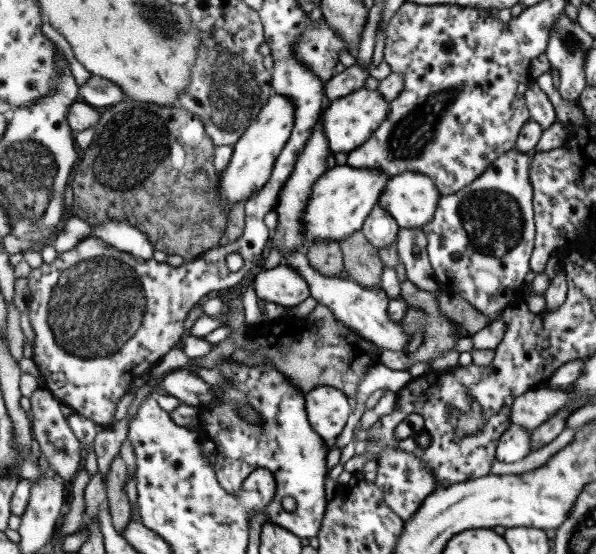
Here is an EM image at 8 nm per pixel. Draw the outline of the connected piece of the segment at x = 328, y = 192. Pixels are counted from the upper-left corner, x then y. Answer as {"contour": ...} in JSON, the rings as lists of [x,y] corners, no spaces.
{"contour":[[[335,165],[327,170],[311,189],[311,197],[307,201],[303,219],[303,242],[305,246],[315,240],[335,240],[341,242],[353,232],[362,230],[366,217],[379,203],[381,192],[389,183],[387,173],[371,170],[371,168],[351,168],[349,165]]]}

